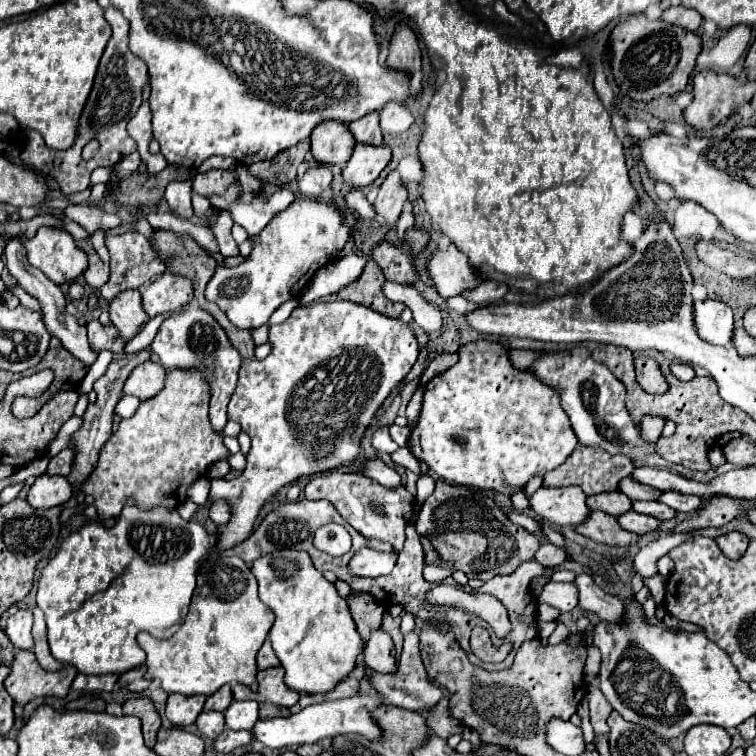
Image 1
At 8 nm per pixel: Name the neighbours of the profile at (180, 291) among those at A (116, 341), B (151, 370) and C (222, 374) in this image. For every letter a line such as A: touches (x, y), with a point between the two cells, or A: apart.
A: apart
B: apart
C: touches (179, 309)

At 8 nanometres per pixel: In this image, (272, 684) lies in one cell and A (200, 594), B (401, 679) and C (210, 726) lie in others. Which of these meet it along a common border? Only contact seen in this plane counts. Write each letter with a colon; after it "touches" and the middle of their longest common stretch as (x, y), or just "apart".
A: touches (247, 685)
B: apart
C: apart

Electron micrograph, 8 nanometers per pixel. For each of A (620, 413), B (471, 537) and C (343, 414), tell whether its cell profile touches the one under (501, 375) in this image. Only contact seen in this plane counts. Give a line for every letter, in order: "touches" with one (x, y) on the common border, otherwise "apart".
A: touches (559, 402)
B: touches (462, 485)
C: apart

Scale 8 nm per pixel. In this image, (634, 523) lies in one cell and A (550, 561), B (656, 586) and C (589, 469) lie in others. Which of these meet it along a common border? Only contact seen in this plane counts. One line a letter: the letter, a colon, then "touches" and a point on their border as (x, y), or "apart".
A: apart
B: apart
C: apart

